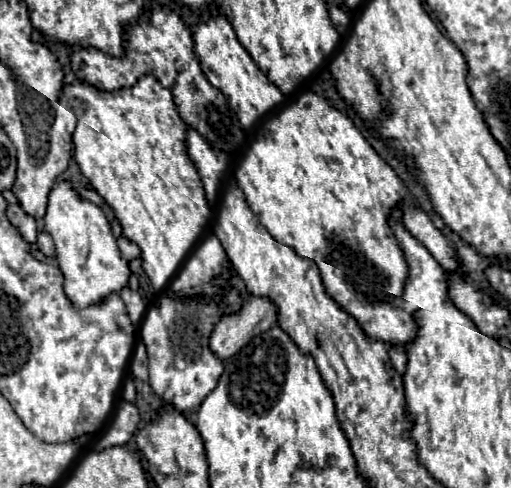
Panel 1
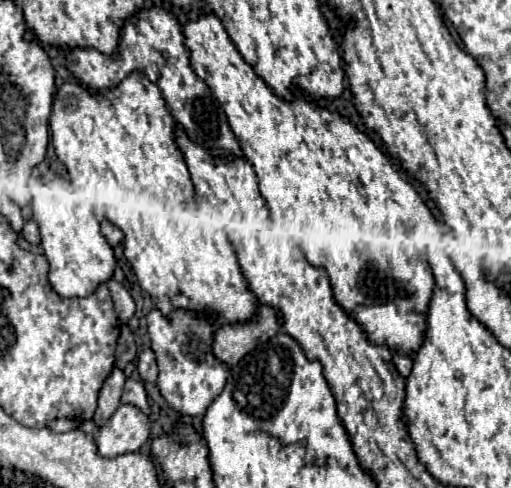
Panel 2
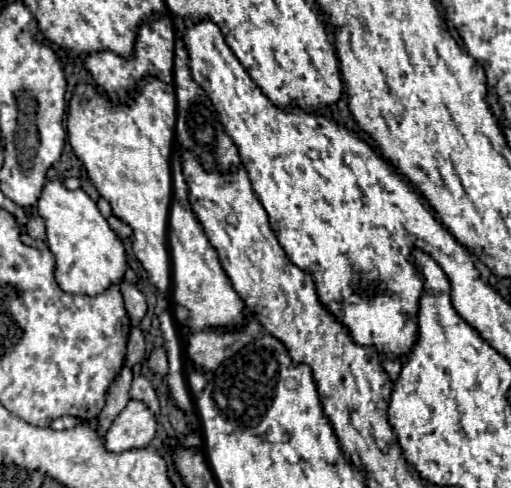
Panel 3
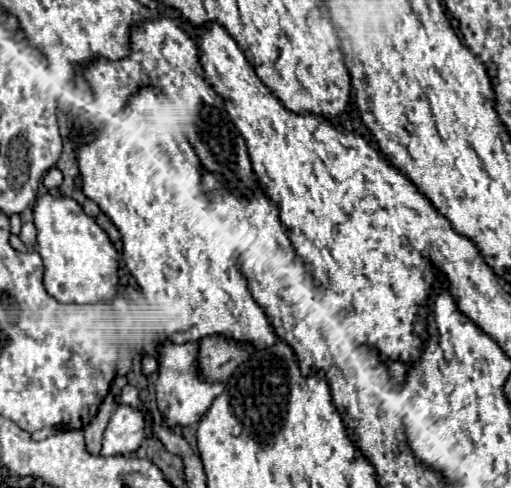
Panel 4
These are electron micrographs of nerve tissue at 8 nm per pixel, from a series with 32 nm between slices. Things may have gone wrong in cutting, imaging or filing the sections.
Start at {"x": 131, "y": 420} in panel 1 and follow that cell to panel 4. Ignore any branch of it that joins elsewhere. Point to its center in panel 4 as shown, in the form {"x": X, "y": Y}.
{"x": 125, "y": 434}

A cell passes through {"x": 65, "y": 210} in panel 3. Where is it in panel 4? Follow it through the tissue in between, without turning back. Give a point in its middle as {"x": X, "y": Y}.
{"x": 81, "y": 262}

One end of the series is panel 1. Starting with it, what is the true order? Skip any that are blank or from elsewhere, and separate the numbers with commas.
1, 2, 3, 4

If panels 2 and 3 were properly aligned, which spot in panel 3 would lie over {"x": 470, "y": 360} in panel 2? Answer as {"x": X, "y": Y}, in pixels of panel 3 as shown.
{"x": 458, "y": 360}

